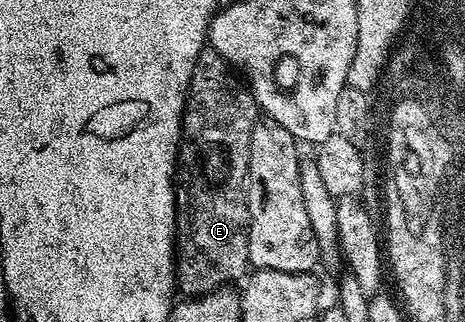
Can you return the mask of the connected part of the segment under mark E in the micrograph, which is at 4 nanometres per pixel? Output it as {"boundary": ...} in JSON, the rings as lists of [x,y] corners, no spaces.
{"boundary":[[[205,47],[200,51],[200,57],[192,68],[192,77],[186,82],[186,119],[180,123],[180,148],[178,150],[178,177],[188,181],[188,189],[181,188],[176,194],[176,285],[181,294],[202,297],[205,293],[214,293],[223,289],[235,277],[243,278],[248,263],[248,200],[244,197],[244,186],[248,176],[248,160],[250,159],[250,135],[252,127],[258,120],[258,106],[251,92],[242,84],[241,78],[211,49]]]}

